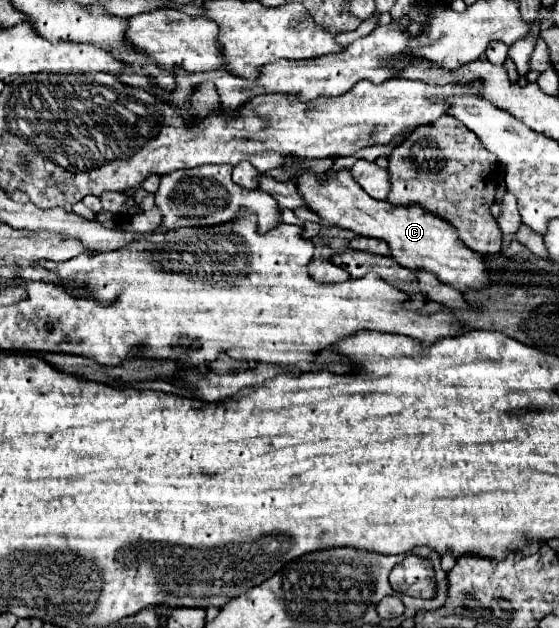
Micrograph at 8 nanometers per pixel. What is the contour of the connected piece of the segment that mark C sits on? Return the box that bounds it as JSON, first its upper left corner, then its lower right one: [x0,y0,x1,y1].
[291,170,487,290]

